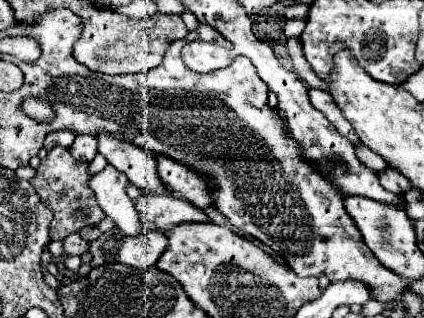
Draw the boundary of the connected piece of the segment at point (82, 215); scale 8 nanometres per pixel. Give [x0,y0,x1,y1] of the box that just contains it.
[31,147,106,241]

